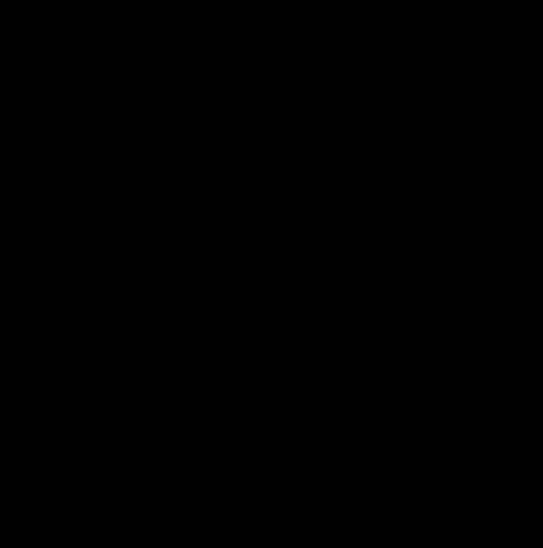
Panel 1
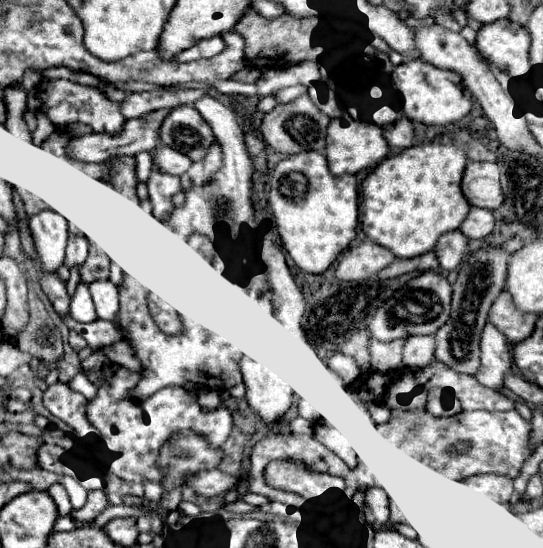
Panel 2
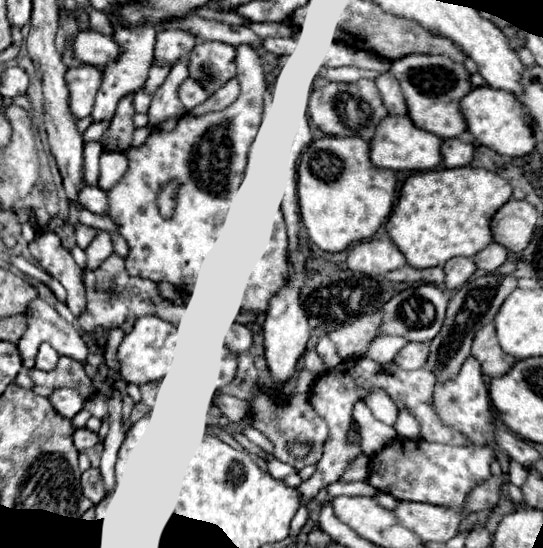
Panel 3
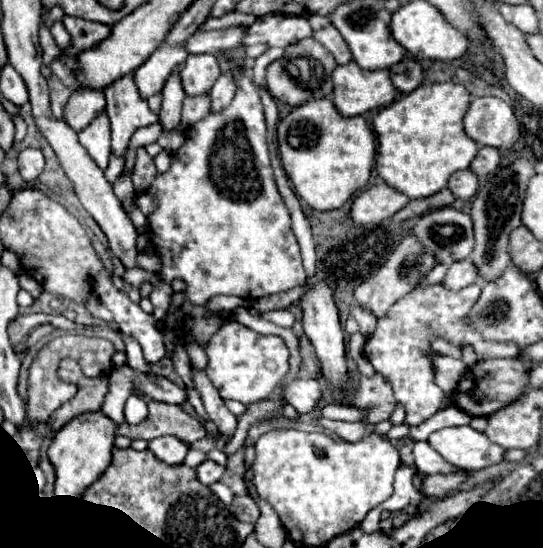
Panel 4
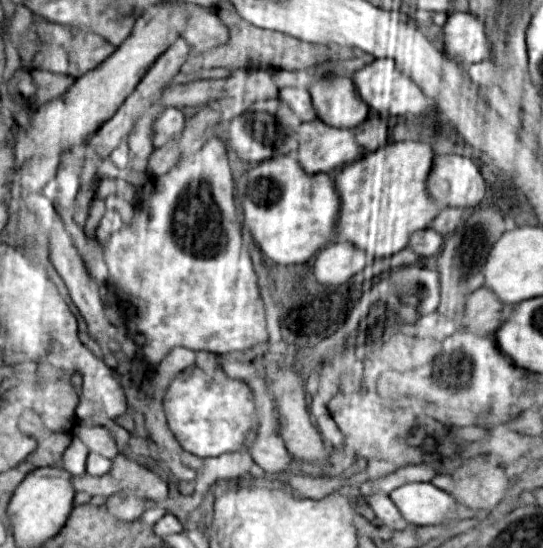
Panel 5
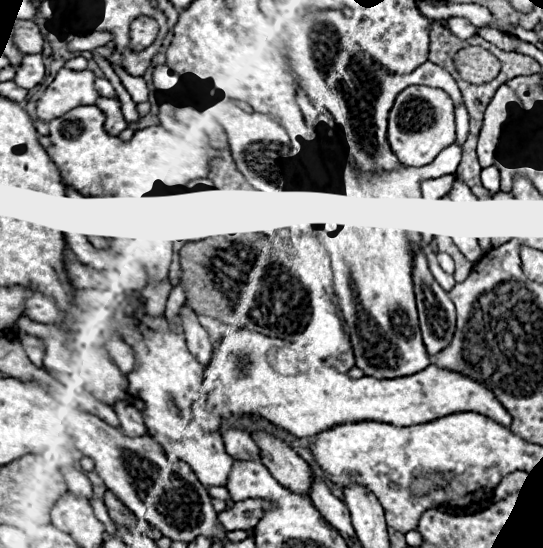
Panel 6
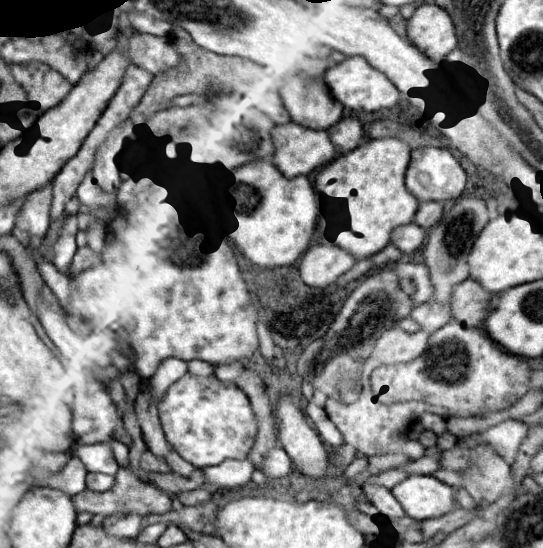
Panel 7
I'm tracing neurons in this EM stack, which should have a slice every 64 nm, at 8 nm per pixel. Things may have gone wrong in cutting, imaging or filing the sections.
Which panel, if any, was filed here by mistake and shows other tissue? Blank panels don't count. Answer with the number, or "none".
6

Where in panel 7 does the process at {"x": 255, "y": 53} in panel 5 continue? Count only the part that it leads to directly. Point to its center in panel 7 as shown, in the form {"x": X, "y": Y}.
{"x": 200, "y": 67}

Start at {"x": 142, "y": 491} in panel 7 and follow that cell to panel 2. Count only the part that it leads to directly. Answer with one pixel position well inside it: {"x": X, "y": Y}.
{"x": 95, "y": 504}

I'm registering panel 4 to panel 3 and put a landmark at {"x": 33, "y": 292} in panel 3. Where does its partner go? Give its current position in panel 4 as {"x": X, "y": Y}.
{"x": 105, "y": 354}

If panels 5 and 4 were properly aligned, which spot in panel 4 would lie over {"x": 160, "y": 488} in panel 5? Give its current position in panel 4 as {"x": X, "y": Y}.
{"x": 198, "y": 434}

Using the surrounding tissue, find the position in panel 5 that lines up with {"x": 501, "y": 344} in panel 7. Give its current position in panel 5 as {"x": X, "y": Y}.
{"x": 509, "y": 356}

